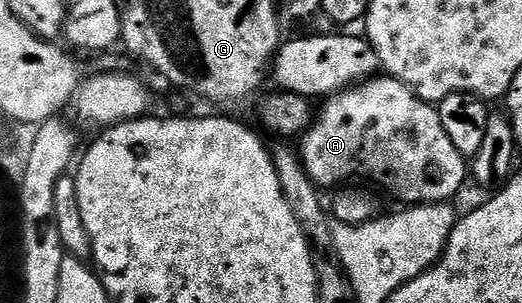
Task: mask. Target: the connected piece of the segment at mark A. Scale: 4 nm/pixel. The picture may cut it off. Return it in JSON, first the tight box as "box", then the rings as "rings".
{"box":[299,74,467,206],"rings":[[[381,74],[336,92],[322,104],[325,105],[319,108],[309,131],[299,140],[300,162],[318,189],[336,189],[348,185],[345,184],[348,180],[370,180],[383,191],[390,192],[395,199],[402,200],[402,205],[416,206],[452,201],[452,196],[464,186],[465,180],[467,184],[466,157],[451,146],[443,122],[439,122],[436,107],[419,99],[402,80]]]}

